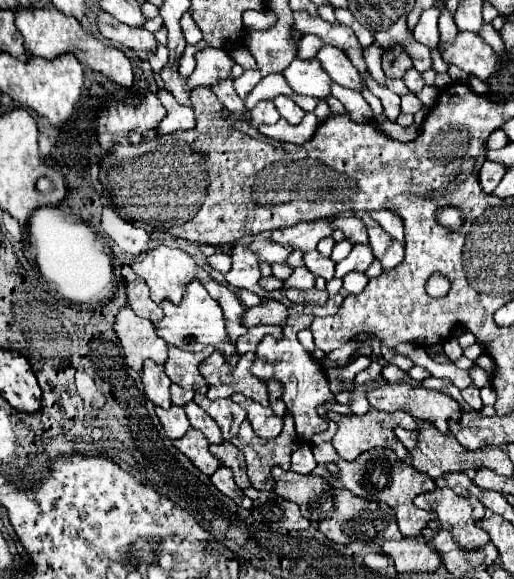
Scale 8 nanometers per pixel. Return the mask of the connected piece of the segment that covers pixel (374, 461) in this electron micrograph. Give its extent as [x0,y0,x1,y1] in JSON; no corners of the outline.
[311,421,435,537]

